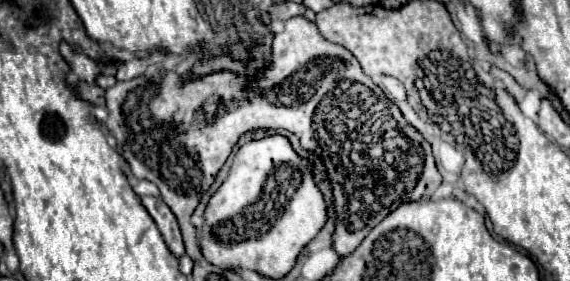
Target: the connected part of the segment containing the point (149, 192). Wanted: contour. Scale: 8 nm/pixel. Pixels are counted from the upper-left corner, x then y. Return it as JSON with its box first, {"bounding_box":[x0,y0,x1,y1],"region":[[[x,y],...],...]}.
{"bounding_box":[132,180,158,196],"region":[[[138,180],[132,188],[140,196],[158,196],[158,186],[154,186],[154,182],[150,182],[150,180]]]}

